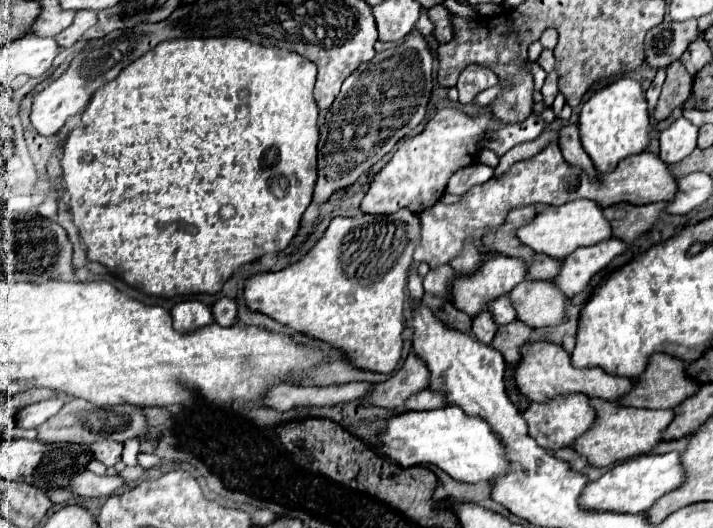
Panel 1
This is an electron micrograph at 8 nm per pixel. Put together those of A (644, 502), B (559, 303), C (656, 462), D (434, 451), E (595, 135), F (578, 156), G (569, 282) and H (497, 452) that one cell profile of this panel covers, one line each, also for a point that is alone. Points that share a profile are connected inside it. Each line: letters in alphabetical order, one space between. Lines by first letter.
A C
B
D H
E
F
G

